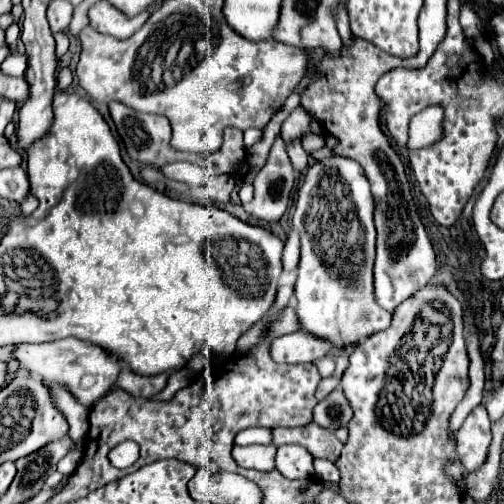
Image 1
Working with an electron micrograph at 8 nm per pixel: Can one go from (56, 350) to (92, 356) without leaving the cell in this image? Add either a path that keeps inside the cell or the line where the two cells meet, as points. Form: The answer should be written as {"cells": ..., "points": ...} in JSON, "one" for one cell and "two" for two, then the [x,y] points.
{"cells":"one","points":[[92,354]]}

